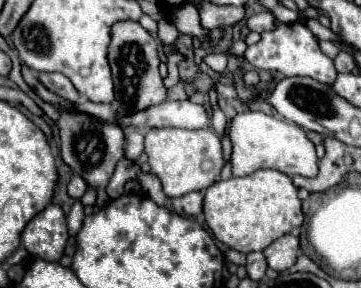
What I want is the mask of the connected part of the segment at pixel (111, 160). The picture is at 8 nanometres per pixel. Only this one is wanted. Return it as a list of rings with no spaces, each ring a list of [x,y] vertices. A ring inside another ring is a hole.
[[[23,66],[23,78],[29,84],[31,90],[37,92],[37,96],[41,96],[45,102],[53,104],[59,110],[59,120],[57,120],[57,128],[59,128],[59,138],[61,138],[61,158],[63,162],[79,176],[83,176],[83,180],[87,180],[87,184],[91,188],[97,190],[96,205],[100,208],[106,206],[109,197],[105,194],[105,188],[109,184],[109,178],[115,172],[117,162],[123,158],[123,142],[125,142],[125,134],[121,130],[119,124],[115,122],[99,122],[93,116],[87,116],[83,112],[77,112],[75,106],[69,100],[63,100],[61,96],[49,92],[41,82],[37,82],[35,74]]]

